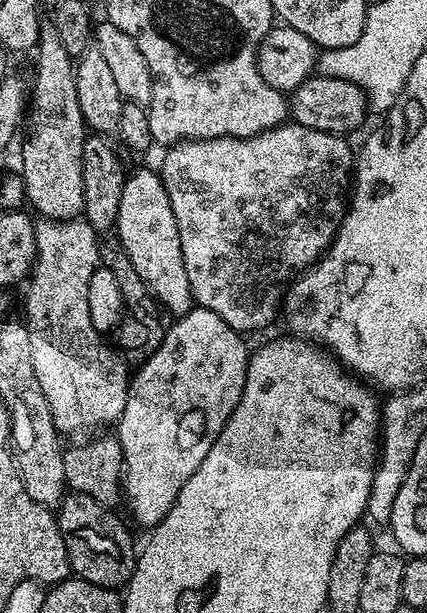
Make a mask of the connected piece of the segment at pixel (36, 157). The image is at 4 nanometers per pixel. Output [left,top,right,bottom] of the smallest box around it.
[19,23,86,221]

